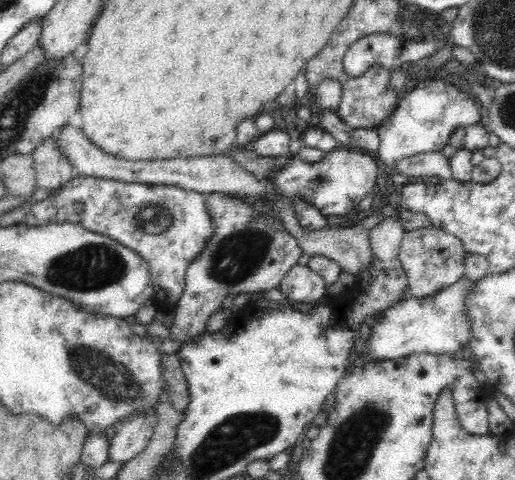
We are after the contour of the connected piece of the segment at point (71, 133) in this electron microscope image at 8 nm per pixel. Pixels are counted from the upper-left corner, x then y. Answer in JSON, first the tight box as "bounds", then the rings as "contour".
{"bounds":[53,112,273,199],"contour":[[[75,112],[67,123],[63,127],[61,127],[57,131],[57,137],[53,136],[53,142],[55,142],[55,146],[57,146],[57,150],[61,150],[61,152],[65,152],[65,158],[69,160],[71,163],[71,171],[73,175],[81,175],[81,176],[95,176],[97,178],[103,179],[115,179],[121,182],[127,183],[136,183],[136,184],[155,184],[155,185],[164,185],[164,186],[177,186],[181,189],[187,191],[196,191],[197,193],[208,195],[212,193],[220,193],[220,194],[233,194],[236,195],[247,195],[252,199],[264,199],[265,197],[269,197],[269,195],[273,195],[273,186],[271,186],[271,182],[267,182],[265,178],[258,178],[256,175],[249,173],[246,169],[243,169],[228,154],[219,154],[212,156],[201,156],[201,157],[191,157],[187,159],[183,159],[181,157],[175,157],[170,160],[159,160],[159,161],[127,161],[125,159],[121,159],[115,156],[110,156],[105,153],[105,151],[99,149],[99,147],[93,145],[89,138],[85,136],[85,132],[81,129],[79,125],[79,113]]]}

